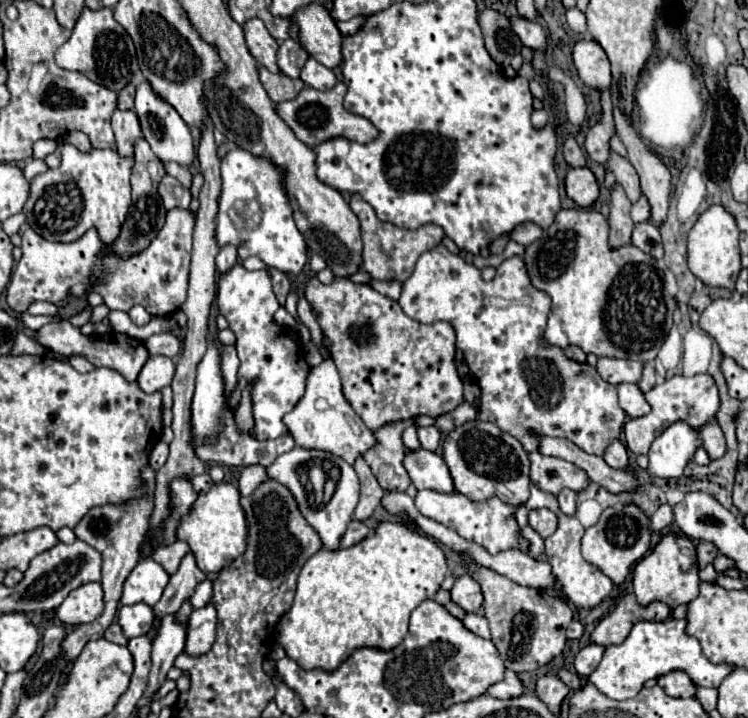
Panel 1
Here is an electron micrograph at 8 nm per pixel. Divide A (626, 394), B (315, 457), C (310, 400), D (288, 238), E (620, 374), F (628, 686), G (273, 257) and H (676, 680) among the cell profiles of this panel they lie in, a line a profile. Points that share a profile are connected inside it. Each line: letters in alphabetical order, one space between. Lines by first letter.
A
B
C
D G
E
F
H

